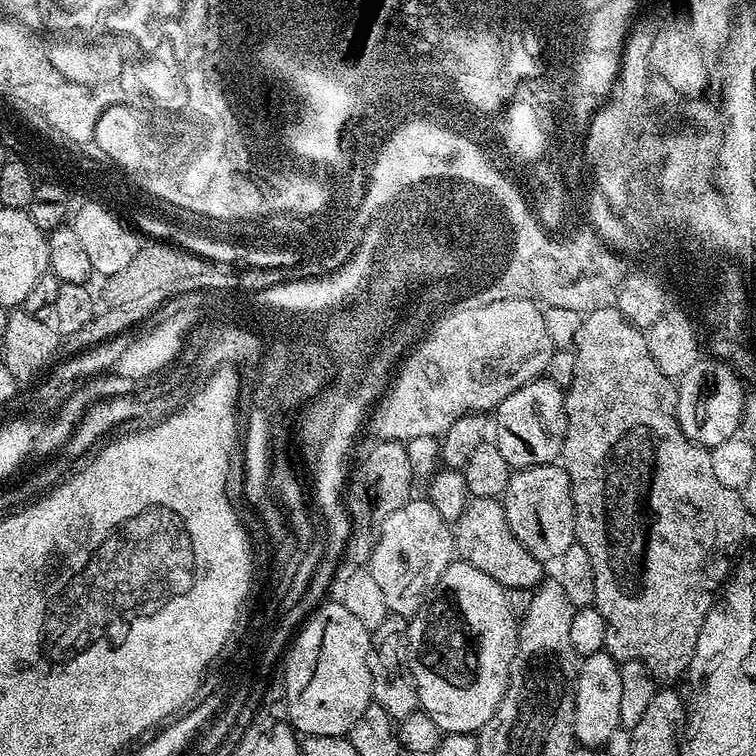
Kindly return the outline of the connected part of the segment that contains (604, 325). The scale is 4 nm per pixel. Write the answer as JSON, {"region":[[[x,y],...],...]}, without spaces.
{"region":[[[613,306],[602,310],[594,310],[580,321],[580,329],[574,345],[576,361],[572,384],[567,385],[564,394],[564,413],[566,414],[566,438],[562,453],[562,467],[570,478],[572,501],[576,511],[575,543],[586,548],[594,568],[594,607],[606,622],[605,649],[609,656],[618,662],[625,660],[641,660],[650,669],[652,675],[660,682],[672,682],[687,673],[692,664],[694,650],[698,642],[698,634],[708,617],[708,611],[718,599],[718,593],[725,587],[730,573],[733,571],[732,559],[744,540],[744,531],[748,528],[750,517],[744,505],[743,495],[730,486],[722,486],[718,478],[714,478],[712,454],[702,444],[695,444],[682,430],[676,421],[676,384],[673,377],[658,370],[658,362],[650,354],[648,337],[635,324],[625,320],[620,309]]]}

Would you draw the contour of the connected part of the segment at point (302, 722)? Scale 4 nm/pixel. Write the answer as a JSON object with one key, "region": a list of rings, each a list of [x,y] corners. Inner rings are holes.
{"region":[[[325,602],[304,621],[295,633],[284,662],[284,696],[288,699],[286,719],[297,733],[304,736],[347,736],[348,731],[358,722],[366,706],[373,703],[372,679],[368,655],[372,645],[372,633],[346,610],[341,602]]]}

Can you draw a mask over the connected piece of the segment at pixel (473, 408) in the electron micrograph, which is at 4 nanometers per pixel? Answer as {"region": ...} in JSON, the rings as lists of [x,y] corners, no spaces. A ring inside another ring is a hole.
{"region":[[[479,303],[476,308],[460,308],[442,317],[436,329],[426,336],[407,353],[386,394],[370,412],[370,426],[372,422],[373,437],[377,441],[407,442],[427,436],[440,438],[446,430],[450,430],[450,426],[454,426],[454,422],[458,422],[458,418],[491,413],[506,397],[514,394],[514,390],[526,386],[531,380],[541,379],[548,371],[554,351],[543,311],[524,303],[496,304],[491,308]]]}

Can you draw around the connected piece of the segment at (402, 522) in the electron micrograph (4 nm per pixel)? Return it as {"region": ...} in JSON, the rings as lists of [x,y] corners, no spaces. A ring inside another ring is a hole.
{"region":[[[409,499],[378,526],[368,556],[368,569],[382,589],[389,613],[412,617],[424,604],[438,578],[453,563],[455,535],[429,499]]]}

